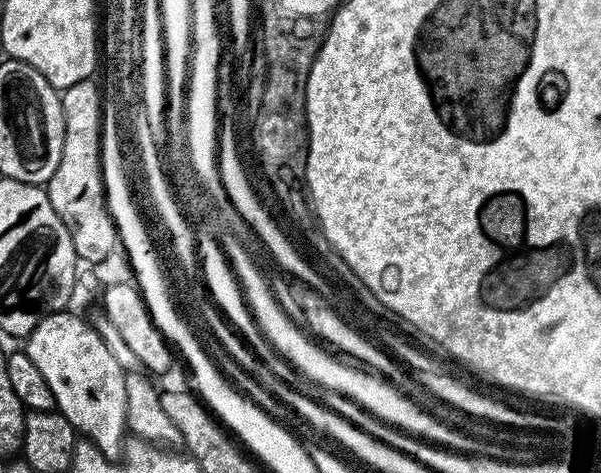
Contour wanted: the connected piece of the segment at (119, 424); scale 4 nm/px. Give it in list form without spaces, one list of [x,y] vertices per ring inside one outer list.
[[[72,310],[44,315],[24,340],[23,349],[35,361],[39,373],[55,393],[56,410],[71,421],[78,436],[94,443],[107,457],[122,454],[127,439],[127,372],[111,357],[111,349],[103,345],[103,337],[88,318],[72,315]]]

